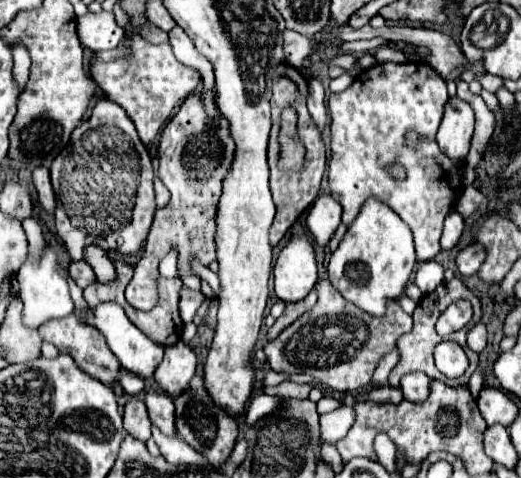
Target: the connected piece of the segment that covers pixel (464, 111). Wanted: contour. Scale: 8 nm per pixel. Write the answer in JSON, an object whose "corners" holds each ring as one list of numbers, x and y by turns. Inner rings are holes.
{"corners":[[457,96,449,98,437,132,437,142,449,158,465,160,473,136,473,124,475,114,471,106,465,100,459,100]]}

